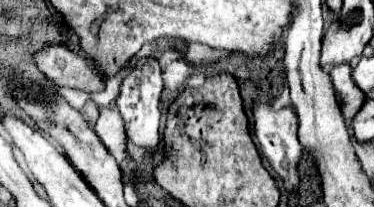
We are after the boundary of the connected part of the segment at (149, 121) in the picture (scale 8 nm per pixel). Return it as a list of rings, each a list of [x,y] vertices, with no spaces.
[[[140,57],[134,69],[124,77],[120,87],[120,97],[116,99],[116,107],[120,109],[124,119],[126,135],[138,149],[144,149],[146,153],[156,151],[156,145],[160,141],[160,131],[158,131],[160,93],[162,93],[162,71],[158,61],[154,57]]]

